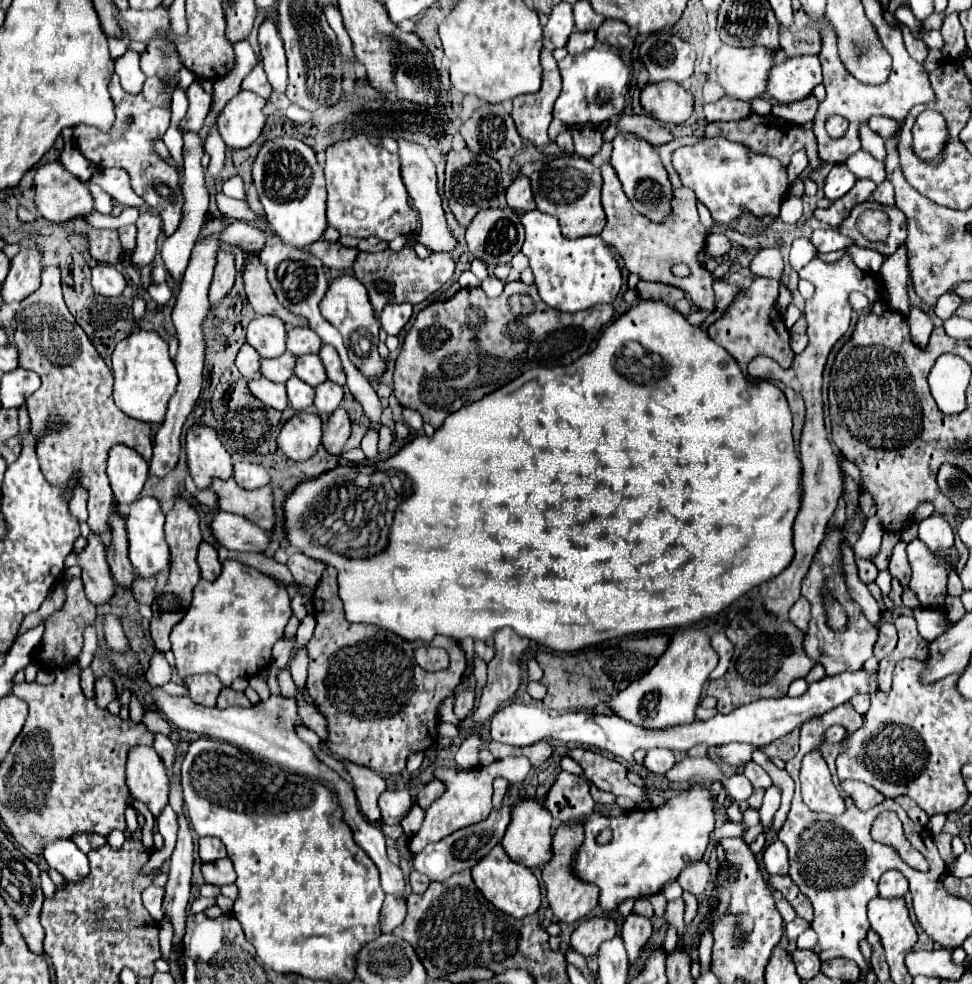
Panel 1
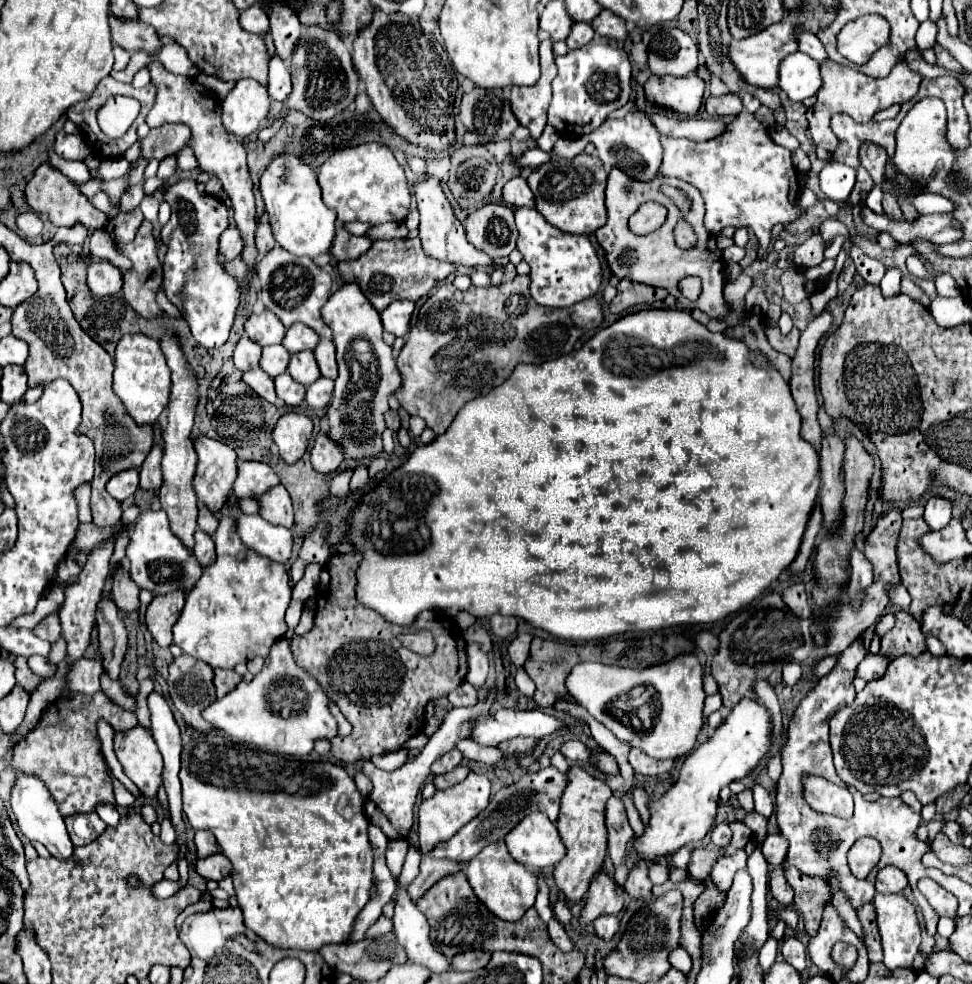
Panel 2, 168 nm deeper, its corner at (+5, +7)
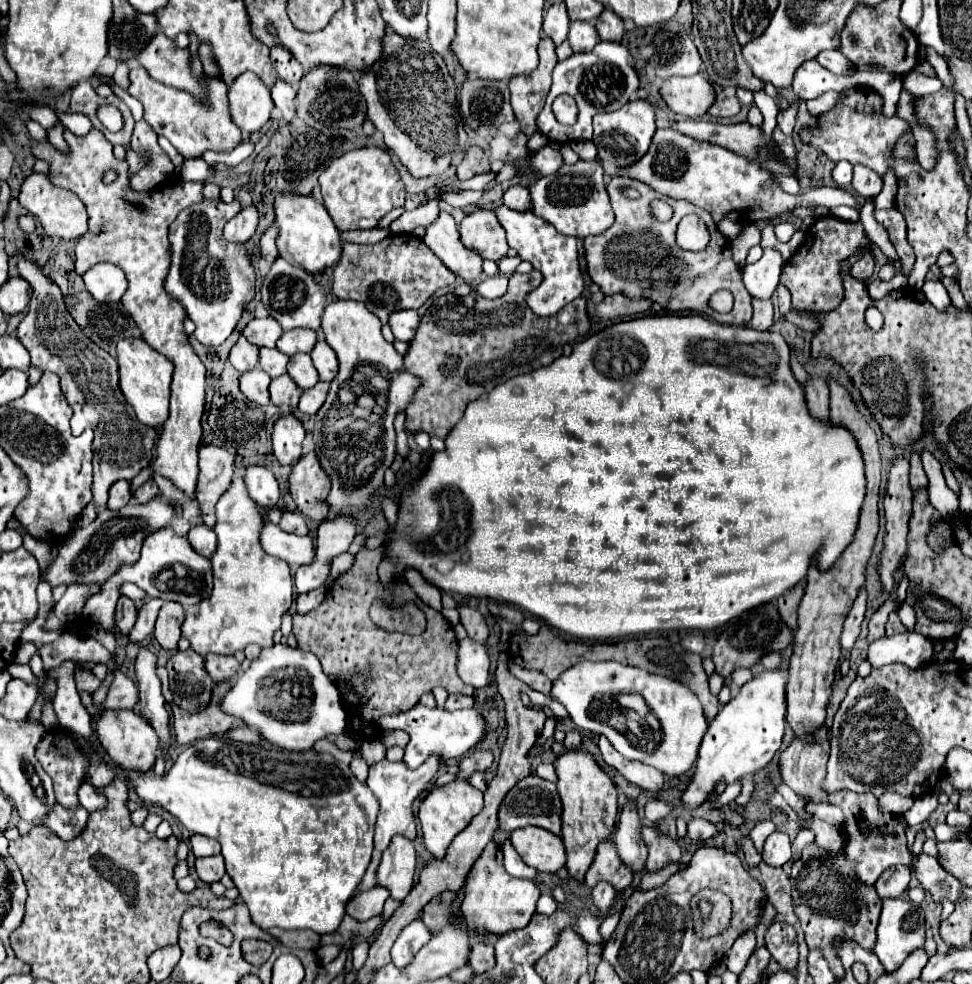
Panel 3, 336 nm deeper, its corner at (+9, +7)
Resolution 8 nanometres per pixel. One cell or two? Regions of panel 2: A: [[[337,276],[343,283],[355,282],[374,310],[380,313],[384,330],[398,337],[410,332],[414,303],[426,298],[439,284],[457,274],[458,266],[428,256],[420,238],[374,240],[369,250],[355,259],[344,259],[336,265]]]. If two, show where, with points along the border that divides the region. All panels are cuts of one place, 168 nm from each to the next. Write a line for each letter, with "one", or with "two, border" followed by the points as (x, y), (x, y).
A: two, border (413, 303), (409, 299), (394, 299), (380, 313)

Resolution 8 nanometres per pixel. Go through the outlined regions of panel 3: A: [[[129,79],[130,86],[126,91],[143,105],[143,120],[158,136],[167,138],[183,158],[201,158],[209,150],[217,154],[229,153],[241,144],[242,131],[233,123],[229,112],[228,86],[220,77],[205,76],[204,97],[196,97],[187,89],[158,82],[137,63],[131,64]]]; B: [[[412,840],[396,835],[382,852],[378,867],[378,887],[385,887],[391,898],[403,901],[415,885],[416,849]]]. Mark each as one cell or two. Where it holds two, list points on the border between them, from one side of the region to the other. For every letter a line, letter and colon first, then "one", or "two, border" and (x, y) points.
A: one
B: one

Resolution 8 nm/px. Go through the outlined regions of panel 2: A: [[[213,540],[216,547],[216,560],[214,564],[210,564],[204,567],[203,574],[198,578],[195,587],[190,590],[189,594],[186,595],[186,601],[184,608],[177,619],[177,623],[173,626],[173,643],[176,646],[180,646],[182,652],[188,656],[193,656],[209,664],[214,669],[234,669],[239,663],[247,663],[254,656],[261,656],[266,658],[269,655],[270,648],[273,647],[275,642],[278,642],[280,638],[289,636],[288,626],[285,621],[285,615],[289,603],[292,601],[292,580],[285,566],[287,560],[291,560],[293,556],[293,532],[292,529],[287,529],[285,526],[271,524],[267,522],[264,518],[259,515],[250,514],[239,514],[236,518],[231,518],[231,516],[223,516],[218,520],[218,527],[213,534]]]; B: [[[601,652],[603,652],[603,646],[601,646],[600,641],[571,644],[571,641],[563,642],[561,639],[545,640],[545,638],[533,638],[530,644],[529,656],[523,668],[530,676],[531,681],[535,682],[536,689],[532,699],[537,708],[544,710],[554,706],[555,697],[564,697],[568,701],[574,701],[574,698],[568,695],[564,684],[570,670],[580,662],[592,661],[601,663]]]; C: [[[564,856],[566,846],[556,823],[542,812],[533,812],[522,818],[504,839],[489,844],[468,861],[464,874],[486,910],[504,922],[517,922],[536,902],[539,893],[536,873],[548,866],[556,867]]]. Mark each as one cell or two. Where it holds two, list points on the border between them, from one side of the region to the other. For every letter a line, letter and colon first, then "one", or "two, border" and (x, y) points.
A: two, border (236, 518), (236, 534), (246, 545), (258, 554), (284, 564)
B: one
C: two, border (504, 839), (503, 841), (508, 853), (535, 873)

